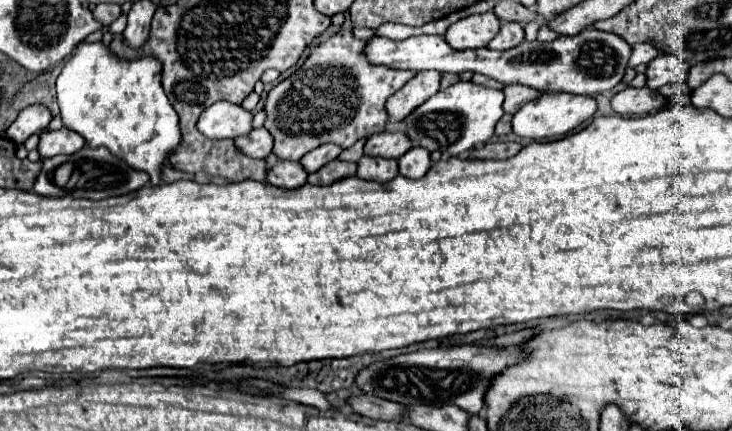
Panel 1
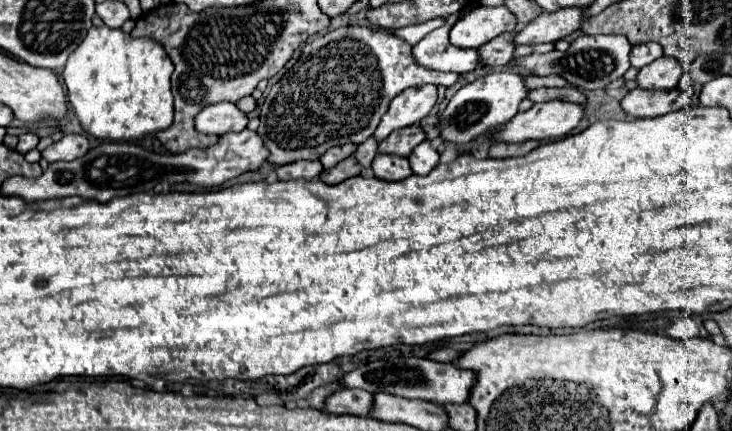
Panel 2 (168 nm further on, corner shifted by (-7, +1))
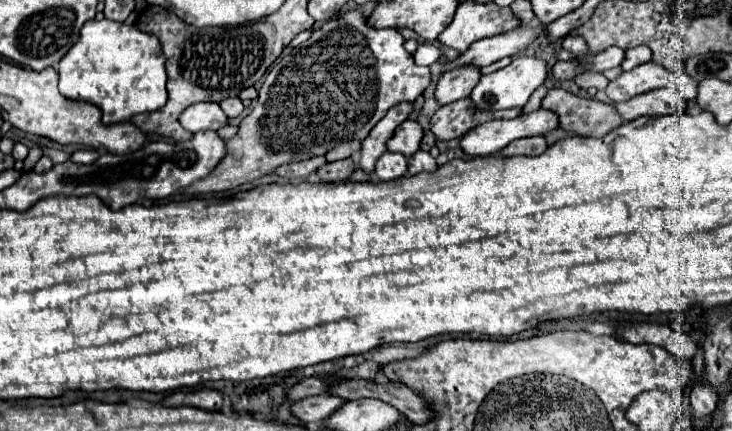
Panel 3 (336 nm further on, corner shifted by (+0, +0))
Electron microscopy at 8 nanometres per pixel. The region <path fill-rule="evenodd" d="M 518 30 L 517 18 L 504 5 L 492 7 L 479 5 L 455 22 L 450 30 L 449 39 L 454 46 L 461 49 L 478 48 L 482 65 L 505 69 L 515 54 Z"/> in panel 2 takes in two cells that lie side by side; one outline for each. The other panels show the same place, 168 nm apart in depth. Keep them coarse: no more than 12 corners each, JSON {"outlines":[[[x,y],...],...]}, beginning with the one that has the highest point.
{"outlines":[[[479,5],[455,22],[449,39],[479,49],[517,28],[504,5]],[[519,28],[479,48],[484,66],[507,68]]]}

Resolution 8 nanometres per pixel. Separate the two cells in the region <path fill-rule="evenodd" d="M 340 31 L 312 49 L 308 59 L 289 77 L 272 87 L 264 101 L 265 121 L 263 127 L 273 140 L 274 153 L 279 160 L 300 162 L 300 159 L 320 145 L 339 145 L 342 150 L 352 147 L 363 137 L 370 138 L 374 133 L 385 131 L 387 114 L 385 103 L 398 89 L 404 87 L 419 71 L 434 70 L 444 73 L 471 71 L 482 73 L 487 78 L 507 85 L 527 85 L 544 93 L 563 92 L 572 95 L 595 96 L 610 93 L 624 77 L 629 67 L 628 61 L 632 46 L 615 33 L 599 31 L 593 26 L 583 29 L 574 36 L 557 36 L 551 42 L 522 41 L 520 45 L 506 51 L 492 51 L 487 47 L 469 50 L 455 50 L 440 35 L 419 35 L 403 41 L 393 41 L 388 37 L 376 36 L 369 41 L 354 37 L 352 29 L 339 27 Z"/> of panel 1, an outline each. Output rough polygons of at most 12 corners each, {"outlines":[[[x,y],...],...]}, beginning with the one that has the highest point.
{"outlines":[[[342,26],[266,95],[271,153],[300,162],[385,131],[417,74]],[[593,26],[506,51],[376,36],[395,70],[471,71],[544,93],[610,93],[632,46]]]}

